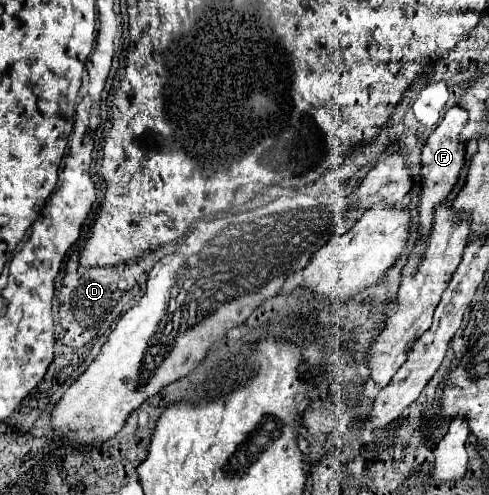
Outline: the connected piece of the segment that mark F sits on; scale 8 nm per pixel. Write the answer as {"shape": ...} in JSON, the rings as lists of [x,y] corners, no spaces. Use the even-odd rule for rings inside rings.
{"shape":[[[453,106],[445,112],[445,118],[439,122],[439,126],[433,130],[433,134],[427,138],[423,152],[421,152],[421,182],[423,182],[423,192],[421,192],[421,202],[419,202],[419,228],[417,232],[429,232],[431,230],[431,220],[433,220],[433,208],[437,204],[441,204],[449,192],[453,190],[453,186],[459,180],[459,172],[465,168],[467,162],[467,148],[465,144],[459,140],[461,130],[467,126],[469,122],[469,114],[465,108],[461,106]]]}

